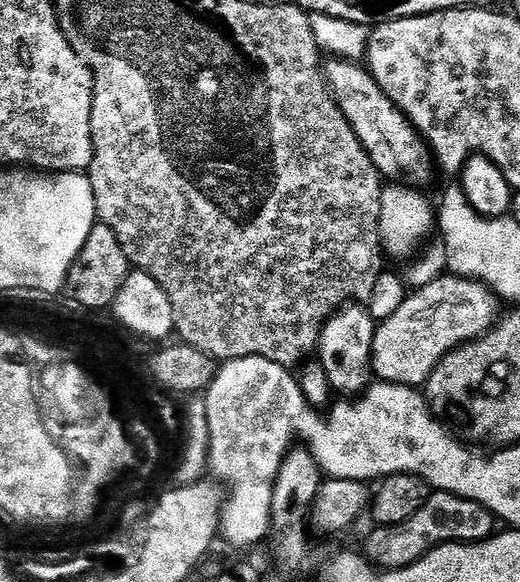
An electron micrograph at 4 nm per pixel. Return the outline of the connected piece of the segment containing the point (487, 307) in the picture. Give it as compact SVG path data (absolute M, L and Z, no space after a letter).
M446 273L431 285L416 288L406 298L405 303L391 317L380 320L374 333L372 374L382 383L404 383L406 387L428 384L431 373L439 361L449 351L454 351L463 343L478 339L493 328L499 318L498 296L494 295L484 283L476 279L462 279L460 275Z

